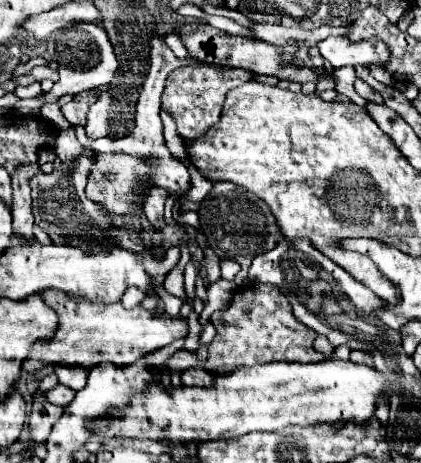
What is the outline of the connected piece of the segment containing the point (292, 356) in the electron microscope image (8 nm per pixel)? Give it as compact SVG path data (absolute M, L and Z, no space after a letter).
M251 283L247 287L237 289L231 305L227 309L214 312L211 322L217 334L209 347L209 357L207 357L209 371L223 367L257 365L269 361L307 363L307 355L303 355L303 348L313 349L312 344L315 340L313 329L309 329L293 315L291 303L283 293L279 293L279 289L275 289L275 285Z

